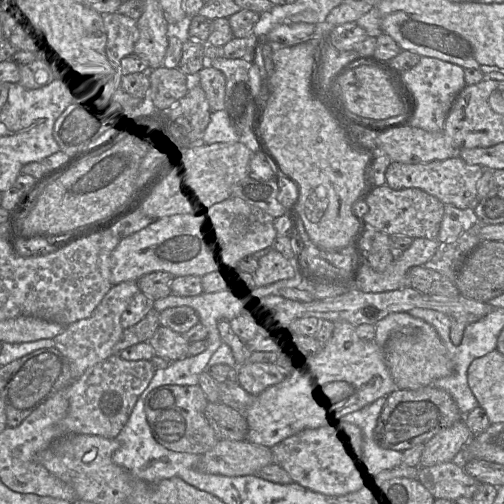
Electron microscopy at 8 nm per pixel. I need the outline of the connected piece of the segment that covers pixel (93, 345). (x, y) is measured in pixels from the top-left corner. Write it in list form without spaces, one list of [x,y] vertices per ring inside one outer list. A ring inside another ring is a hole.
[[[124,281],[113,285],[89,317],[67,325],[62,333],[53,338],[53,347],[57,348],[70,363],[73,380],[80,378],[87,369],[113,355],[113,347],[123,333],[121,315],[138,292],[136,281]]]

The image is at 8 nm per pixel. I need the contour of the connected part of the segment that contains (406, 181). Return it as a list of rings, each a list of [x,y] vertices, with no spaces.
[[[458,155],[445,160],[426,163],[391,162],[385,172],[386,185],[394,190],[419,188],[439,199],[443,204],[450,204],[460,209],[473,207],[476,202],[477,182],[484,172],[480,165],[470,165]]]

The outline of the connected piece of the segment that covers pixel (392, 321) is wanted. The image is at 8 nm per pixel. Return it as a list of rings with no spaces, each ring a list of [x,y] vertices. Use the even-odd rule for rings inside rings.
[[[408,312],[391,313],[375,324],[374,342],[381,348],[385,362],[398,389],[420,389],[454,372],[454,364],[435,328]]]

